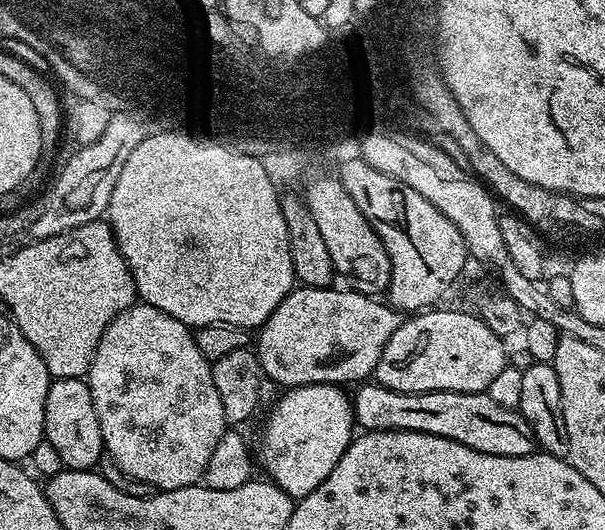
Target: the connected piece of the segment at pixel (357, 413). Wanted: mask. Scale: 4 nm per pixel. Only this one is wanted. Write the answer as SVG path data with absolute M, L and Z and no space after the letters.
M377 382L359 383L356 391L358 393L353 393L352 396L354 418L357 427L367 432L408 430L436 434L440 438L452 438L452 442L460 442L472 450L480 450L480 454L493 456L527 456L539 447L532 426L521 412L500 406L500 402L492 402L492 398L486 392L394 392Z

